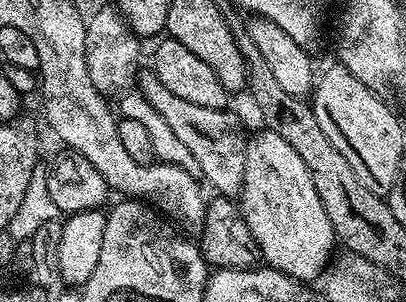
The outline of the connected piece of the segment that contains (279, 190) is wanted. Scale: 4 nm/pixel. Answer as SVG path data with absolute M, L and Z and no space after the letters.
M262 132L247 142L243 188L237 204L257 243L260 258L270 268L293 279L314 282L314 277L324 276L323 268L331 257L331 248L337 245L334 227L300 155L281 135Z

